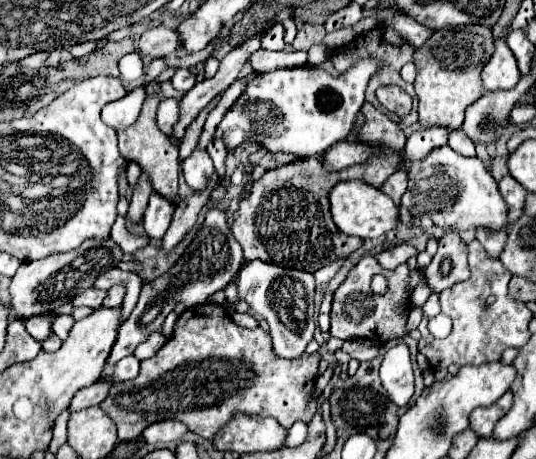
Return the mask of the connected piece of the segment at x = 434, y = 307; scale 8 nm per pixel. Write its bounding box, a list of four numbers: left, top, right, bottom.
[422,291,440,318]

